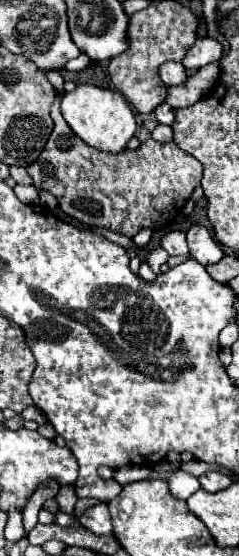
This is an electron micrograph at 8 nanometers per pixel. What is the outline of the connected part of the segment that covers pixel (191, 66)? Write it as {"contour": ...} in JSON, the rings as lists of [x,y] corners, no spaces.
{"contour":[[[200,38],[196,44],[186,52],[182,64],[188,70],[198,70],[210,62],[218,62],[222,56],[222,46],[212,38]]]}

